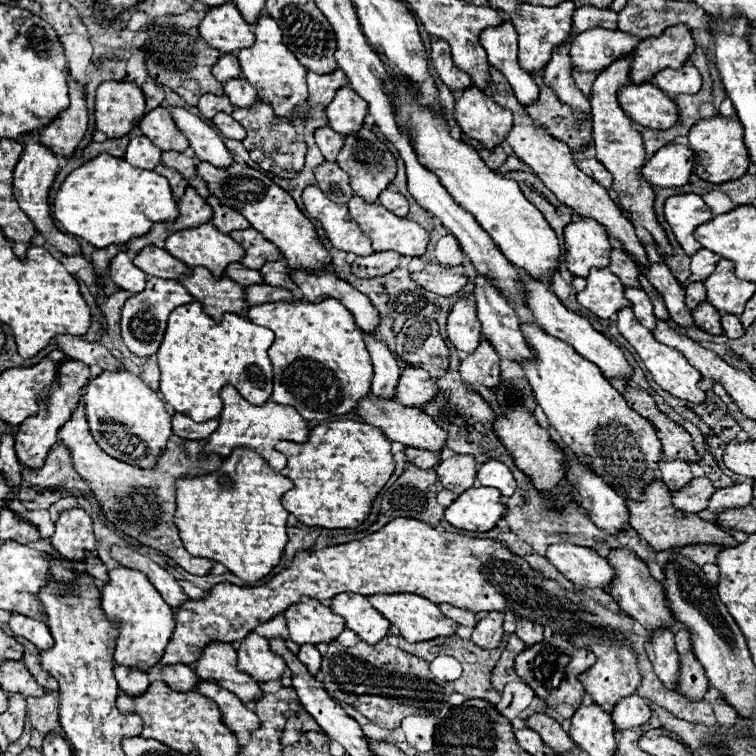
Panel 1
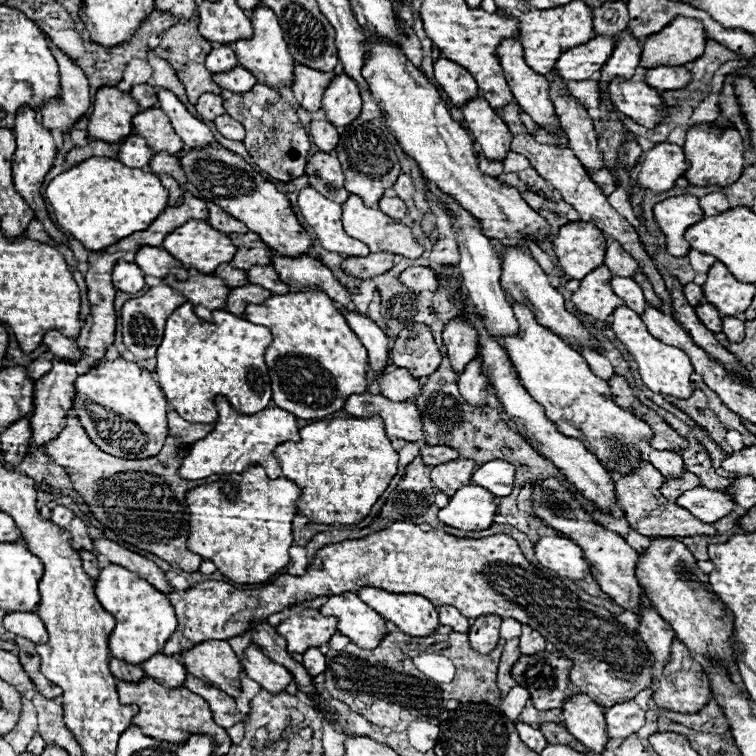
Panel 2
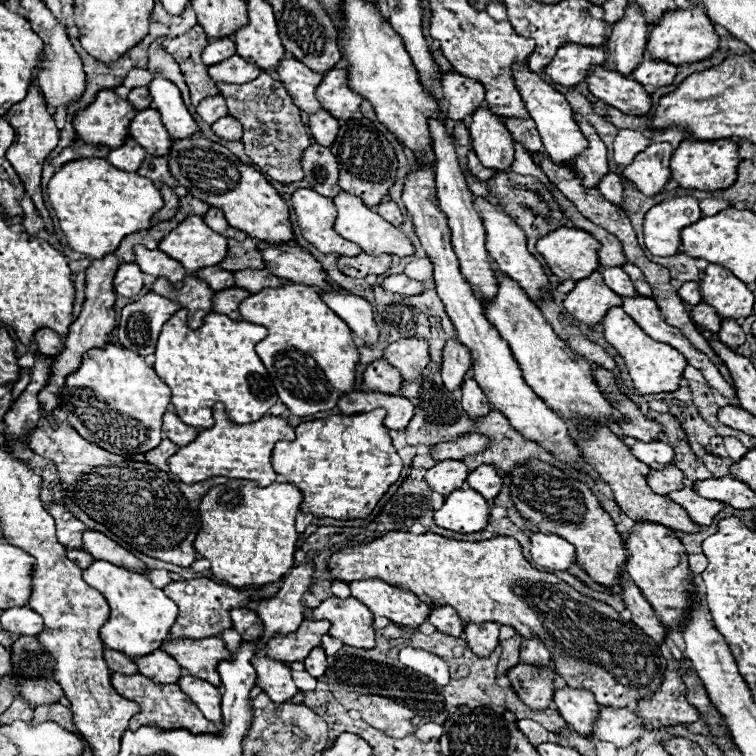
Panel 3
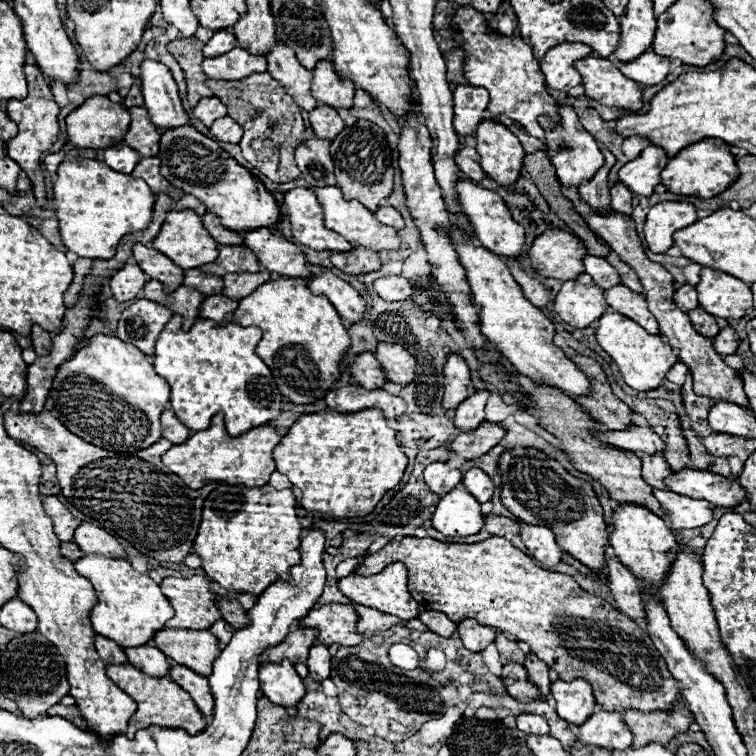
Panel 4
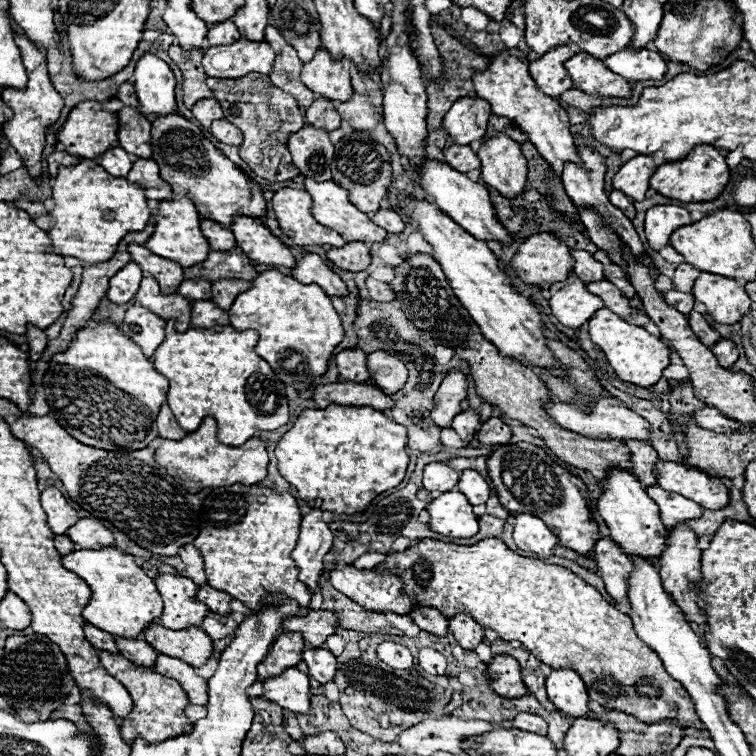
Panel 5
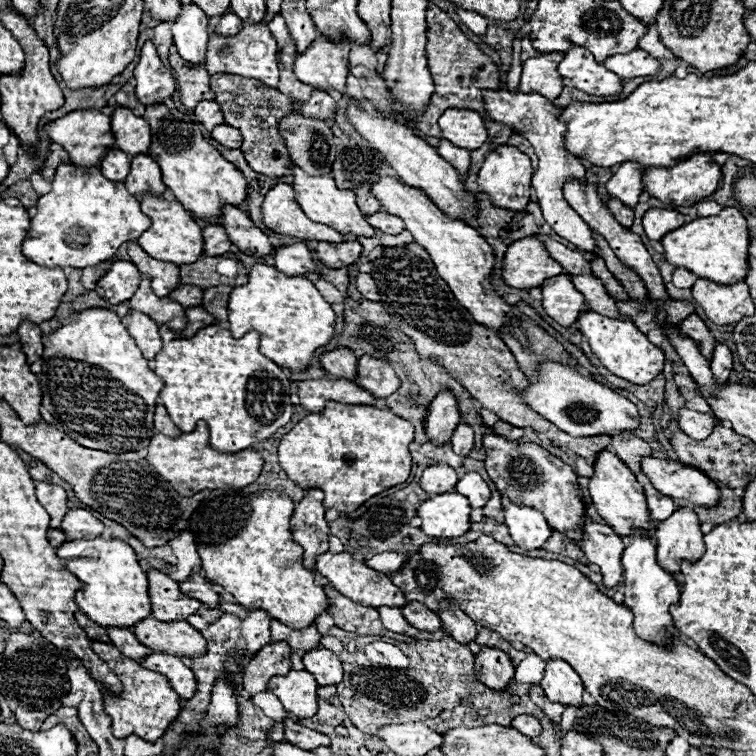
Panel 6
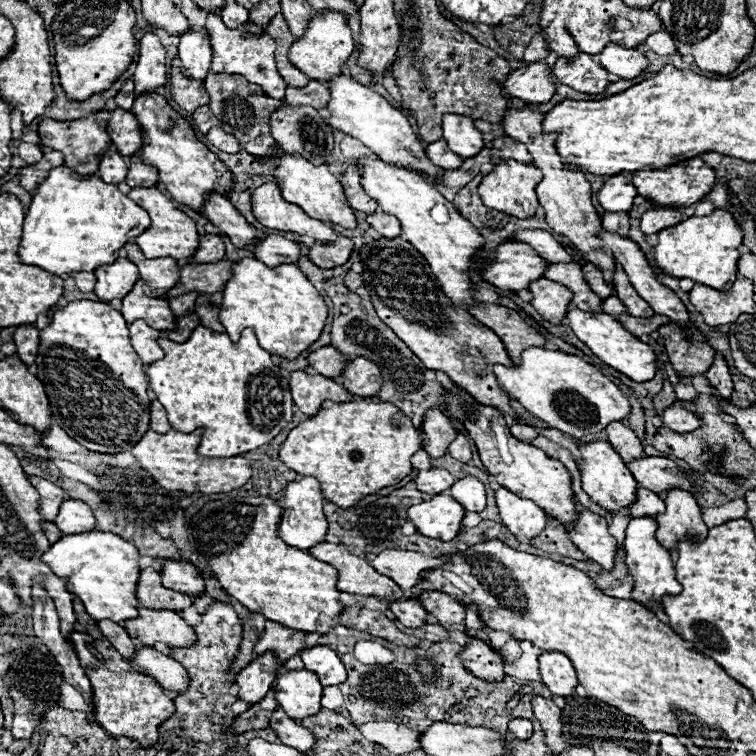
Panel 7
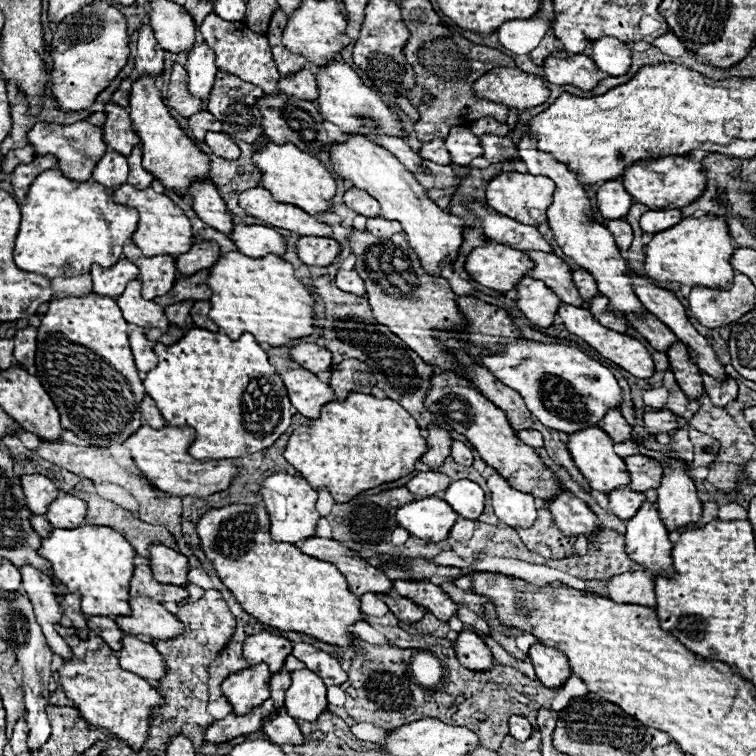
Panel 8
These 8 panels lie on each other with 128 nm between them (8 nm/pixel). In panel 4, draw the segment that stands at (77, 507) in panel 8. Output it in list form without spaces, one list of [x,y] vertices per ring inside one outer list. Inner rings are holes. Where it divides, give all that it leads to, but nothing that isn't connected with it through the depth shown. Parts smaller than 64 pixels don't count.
[[[92,524],[78,526],[74,532],[74,542],[86,554],[100,554],[106,558],[126,558],[126,550],[120,546],[120,542],[102,528]]]

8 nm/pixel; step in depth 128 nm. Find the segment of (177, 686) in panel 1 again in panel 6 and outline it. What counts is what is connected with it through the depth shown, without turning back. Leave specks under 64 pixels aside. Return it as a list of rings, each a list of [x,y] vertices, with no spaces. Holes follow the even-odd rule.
[[[108,628],[110,640],[112,644],[128,658],[136,660],[136,662],[144,662],[144,658],[148,658],[148,654],[152,654],[150,648],[146,648],[144,644],[140,644],[140,640],[130,632],[130,630],[120,630],[120,628]]]

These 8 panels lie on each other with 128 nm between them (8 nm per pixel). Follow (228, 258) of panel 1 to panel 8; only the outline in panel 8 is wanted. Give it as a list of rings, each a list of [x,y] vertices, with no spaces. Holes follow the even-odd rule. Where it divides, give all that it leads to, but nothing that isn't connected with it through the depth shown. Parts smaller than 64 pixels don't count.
[[[122,184],[120,190],[114,192],[114,200],[126,206],[132,206],[140,212],[140,224],[132,236],[132,242],[146,254],[146,256],[160,256],[160,254],[168,254],[168,256],[180,256],[186,254],[192,248],[192,222],[188,220],[188,216],[166,196],[166,194],[158,194],[152,188],[144,188],[144,190],[136,190],[130,184]]]

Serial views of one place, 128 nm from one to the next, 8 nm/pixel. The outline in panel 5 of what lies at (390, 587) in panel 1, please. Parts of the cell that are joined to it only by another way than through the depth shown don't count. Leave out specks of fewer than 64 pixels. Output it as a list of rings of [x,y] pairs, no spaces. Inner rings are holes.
[[[424,538],[416,546],[388,554],[382,564],[374,566],[374,570],[396,570],[404,582],[406,594],[416,606],[438,608],[446,618],[460,612],[470,614],[484,628],[496,630],[502,640],[522,642],[526,650],[550,668],[576,670],[584,678],[590,698],[608,710],[620,710],[646,722],[680,720],[684,726],[700,722],[688,692],[664,670],[658,654],[636,636],[632,620],[608,604],[596,588],[588,586],[574,572],[562,566],[520,556],[500,538],[484,538],[474,546],[458,546]],[[160,574],[156,578],[156,586],[164,600],[164,612],[160,616],[162,626],[182,630],[188,626],[200,626],[208,616],[208,606],[196,598],[196,590],[200,586],[190,578]]]

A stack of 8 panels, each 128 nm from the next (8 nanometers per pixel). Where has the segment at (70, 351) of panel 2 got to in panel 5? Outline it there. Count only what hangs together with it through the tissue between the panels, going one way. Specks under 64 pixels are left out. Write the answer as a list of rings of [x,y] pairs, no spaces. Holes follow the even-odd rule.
[[[28,326],[28,332],[26,332],[26,336],[28,336],[28,346],[30,346],[30,354],[34,356],[34,354],[42,354],[44,352],[44,348],[46,348],[46,342],[48,342],[48,338],[46,338],[46,334],[40,330],[40,328],[36,328],[36,326]]]

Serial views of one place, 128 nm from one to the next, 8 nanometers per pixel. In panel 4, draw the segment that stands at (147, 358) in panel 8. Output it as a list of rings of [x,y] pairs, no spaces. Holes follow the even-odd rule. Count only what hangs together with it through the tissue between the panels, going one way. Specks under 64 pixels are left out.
[[[142,298],[122,312],[116,336],[150,356],[154,354],[154,342],[158,340],[164,322],[168,322],[170,318],[172,314],[166,306]]]

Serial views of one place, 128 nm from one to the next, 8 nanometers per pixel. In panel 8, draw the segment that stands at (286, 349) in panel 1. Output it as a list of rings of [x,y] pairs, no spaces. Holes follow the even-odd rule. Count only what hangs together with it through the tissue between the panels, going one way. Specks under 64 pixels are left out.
[[[228,252],[210,268],[208,286],[212,288],[210,318],[230,338],[250,332],[262,344],[286,346],[290,340],[310,336],[314,330],[316,300],[302,280],[294,276],[294,266],[280,256],[250,258],[240,252]]]

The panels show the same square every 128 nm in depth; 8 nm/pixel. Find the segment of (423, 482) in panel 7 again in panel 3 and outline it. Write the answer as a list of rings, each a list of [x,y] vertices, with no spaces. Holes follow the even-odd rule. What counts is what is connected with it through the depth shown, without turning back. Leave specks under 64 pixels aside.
[[[444,460],[426,472],[428,486],[442,496],[448,496],[452,494],[452,490],[458,490],[466,482],[466,478],[468,468],[462,460]]]

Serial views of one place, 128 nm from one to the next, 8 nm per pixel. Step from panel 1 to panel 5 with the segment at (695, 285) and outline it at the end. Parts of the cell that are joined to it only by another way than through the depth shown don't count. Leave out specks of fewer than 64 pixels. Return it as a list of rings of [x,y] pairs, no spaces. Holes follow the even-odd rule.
[[[670,290],[670,292],[664,292],[664,300],[674,306],[678,312],[682,312],[684,316],[688,316],[694,308],[694,296],[692,292],[680,292],[680,290]]]

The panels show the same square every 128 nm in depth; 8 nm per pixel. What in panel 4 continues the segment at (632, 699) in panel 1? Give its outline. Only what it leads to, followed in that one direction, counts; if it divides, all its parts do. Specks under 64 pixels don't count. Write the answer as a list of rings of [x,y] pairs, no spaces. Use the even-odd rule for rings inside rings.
[[[598,710],[580,726],[578,742],[608,750],[626,750],[632,744],[632,732],[624,722],[622,712]]]

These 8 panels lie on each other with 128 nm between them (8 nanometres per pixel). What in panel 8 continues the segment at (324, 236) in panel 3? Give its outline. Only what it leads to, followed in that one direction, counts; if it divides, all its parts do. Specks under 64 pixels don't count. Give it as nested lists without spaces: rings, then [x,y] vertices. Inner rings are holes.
[[[250,188],[242,192],[240,206],[248,216],[264,220],[274,228],[284,228],[300,236],[332,236],[332,228],[328,224],[318,222],[314,216],[292,204],[276,202],[264,188]]]

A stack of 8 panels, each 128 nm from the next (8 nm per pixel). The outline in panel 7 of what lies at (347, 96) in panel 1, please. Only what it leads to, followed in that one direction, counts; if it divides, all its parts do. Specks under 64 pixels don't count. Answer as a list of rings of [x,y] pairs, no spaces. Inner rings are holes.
[[[326,12],[322,16],[316,16],[308,22],[308,28],[302,38],[296,38],[288,56],[292,64],[302,70],[308,78],[316,78],[318,82],[328,82],[328,78],[334,78],[336,74],[342,74],[342,66],[350,58],[354,50],[354,40],[350,34],[350,28],[342,14],[338,12]]]

